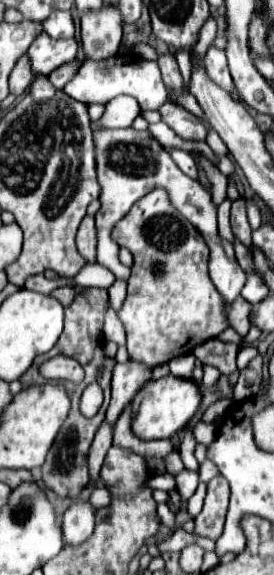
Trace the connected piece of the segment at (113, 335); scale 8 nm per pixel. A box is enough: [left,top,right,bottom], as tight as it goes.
[103,307,127,361]

